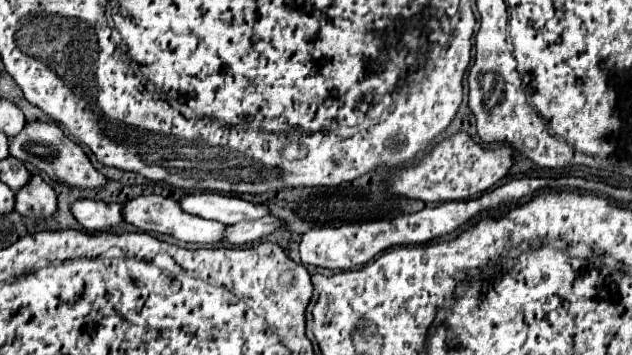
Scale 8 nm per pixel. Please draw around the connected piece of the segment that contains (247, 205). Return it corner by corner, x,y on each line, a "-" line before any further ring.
190,193
180,199
180,205
184,207
184,211
192,215
200,215
204,219
216,219
228,225
242,221
256,221
260,217
270,215
268,205
220,193

